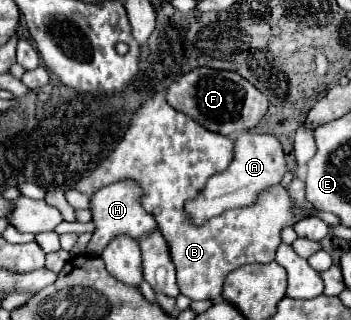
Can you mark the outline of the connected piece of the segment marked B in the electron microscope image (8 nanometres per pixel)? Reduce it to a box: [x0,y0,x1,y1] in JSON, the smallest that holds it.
[73,93,297,301]

